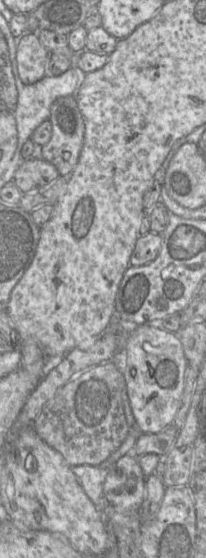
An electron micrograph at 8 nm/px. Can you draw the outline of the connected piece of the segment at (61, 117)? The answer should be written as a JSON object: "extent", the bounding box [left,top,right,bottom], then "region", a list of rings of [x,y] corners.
{"extent":[42,95,85,177],"region":[[[75,95],[60,97],[50,108],[50,141],[42,147],[43,159],[52,163],[61,176],[68,177],[76,167],[84,144],[85,122]]]}

